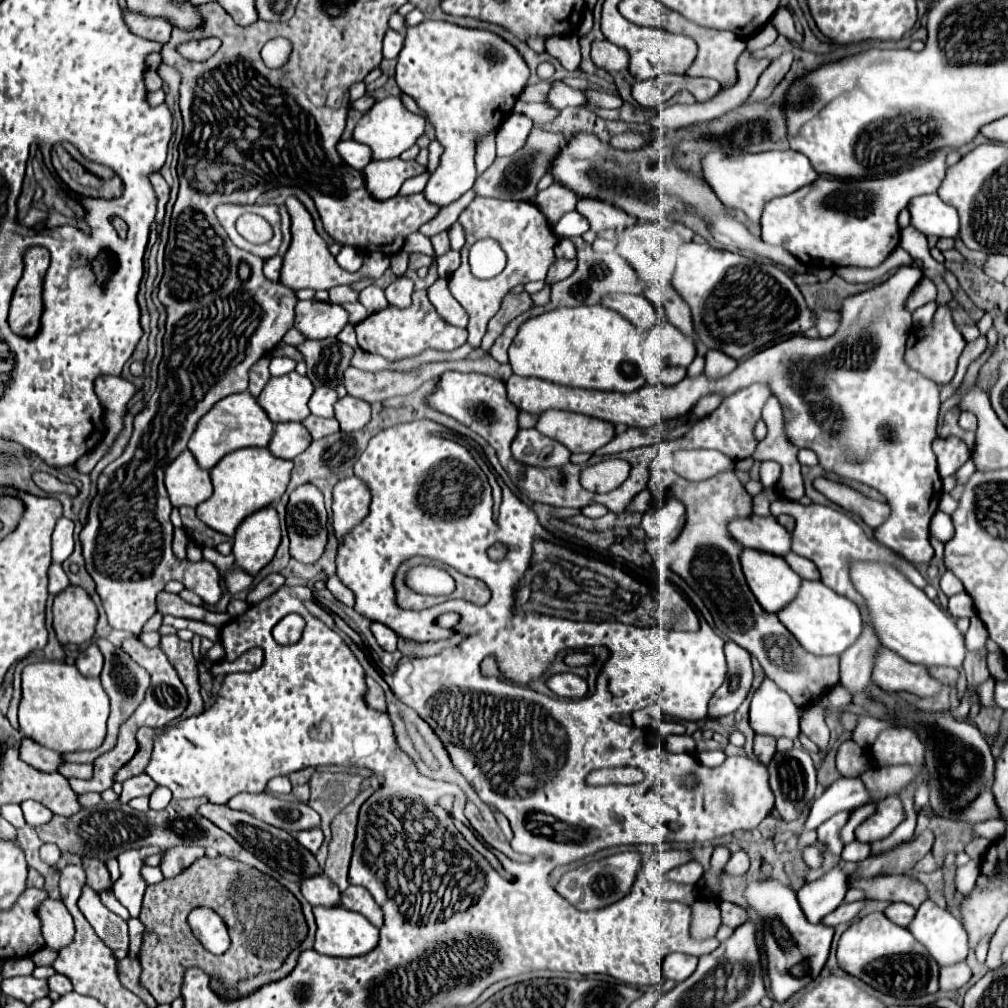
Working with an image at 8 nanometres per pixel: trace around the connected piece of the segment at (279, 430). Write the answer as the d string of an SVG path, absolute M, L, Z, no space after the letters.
M295 422L295 424L275 424L275 434L273 434L273 440L269 442L269 450L277 458L293 460L303 450L307 450L311 440L313 438L311 438L309 430L301 422Z

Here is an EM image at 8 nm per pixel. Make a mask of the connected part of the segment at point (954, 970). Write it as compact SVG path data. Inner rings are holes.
M957 962L957 964L941 968L939 986L941 990L959 990L969 980L971 980L971 968L967 966L967 962Z

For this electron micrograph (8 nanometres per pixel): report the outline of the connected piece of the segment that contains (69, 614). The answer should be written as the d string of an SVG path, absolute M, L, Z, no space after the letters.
M67 586L53 602L53 630L61 644L85 644L95 636L97 608L79 586Z

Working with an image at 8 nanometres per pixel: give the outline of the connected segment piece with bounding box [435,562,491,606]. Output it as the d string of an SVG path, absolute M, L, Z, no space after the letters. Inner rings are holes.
M435 562L435 566L447 570L453 576L453 580L455 580L455 592L451 594L451 598L465 598L465 600L469 600L469 602L473 602L477 606L485 606L489 602L491 590L487 588L487 584L483 580L465 576L465 574L453 570L451 566L443 566L443 564L437 564L437 562Z

